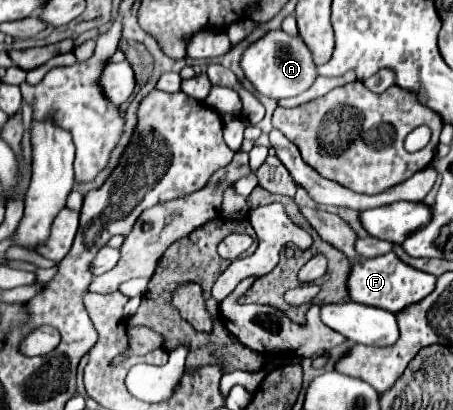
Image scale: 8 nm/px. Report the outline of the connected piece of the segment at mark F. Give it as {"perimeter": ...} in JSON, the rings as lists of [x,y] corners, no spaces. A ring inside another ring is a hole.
{"perimeter":[[[386,253],[380,257],[360,259],[352,263],[352,271],[348,275],[348,295],[350,295],[350,301],[354,303],[380,307],[390,313],[398,313],[404,307],[424,299],[434,289],[434,283],[436,283],[434,275],[428,275],[410,265],[404,265],[394,253]]]}

